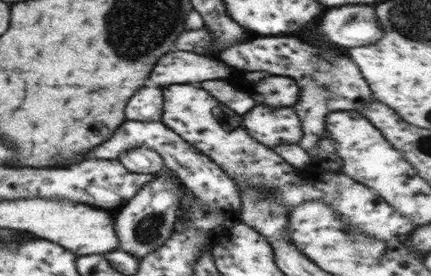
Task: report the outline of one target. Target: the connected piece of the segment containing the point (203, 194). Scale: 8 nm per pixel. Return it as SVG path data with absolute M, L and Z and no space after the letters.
M127 120L115 131L115 135L109 141L95 147L85 159L117 159L119 153L139 146L147 146L155 150L164 159L164 168L169 169L180 183L198 199L201 205L208 207L208 209L220 209L222 207L233 215L233 224L241 222L242 201L236 183L210 157L203 155L163 122L148 120L145 123Z

